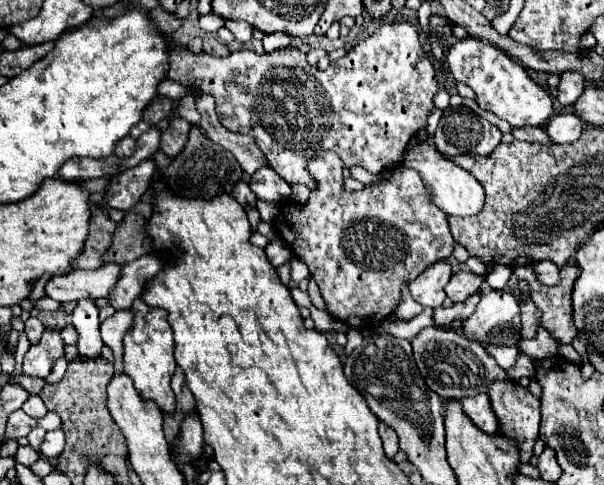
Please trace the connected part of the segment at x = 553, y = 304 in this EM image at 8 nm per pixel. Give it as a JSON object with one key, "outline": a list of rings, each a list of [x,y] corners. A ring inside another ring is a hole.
{"outline":[[[569,263],[561,267],[561,281],[555,287],[541,285],[531,271],[531,267],[515,267],[513,273],[527,281],[531,289],[531,301],[543,311],[541,325],[551,333],[551,337],[561,343],[569,345],[577,337],[577,329],[573,325],[573,307],[571,307],[571,289],[579,275],[577,265]]]}

